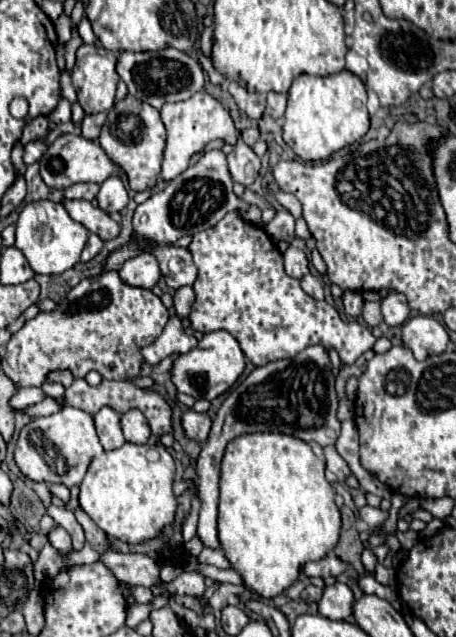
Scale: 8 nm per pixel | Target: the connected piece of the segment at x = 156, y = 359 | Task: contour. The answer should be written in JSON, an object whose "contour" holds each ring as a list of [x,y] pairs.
{"contour":[[[169,318],[163,334],[151,344],[141,349],[144,360],[151,366],[157,365],[162,359],[167,358],[169,354],[185,354],[191,348],[195,348],[197,338],[187,336],[183,332],[181,320],[179,318]]]}

